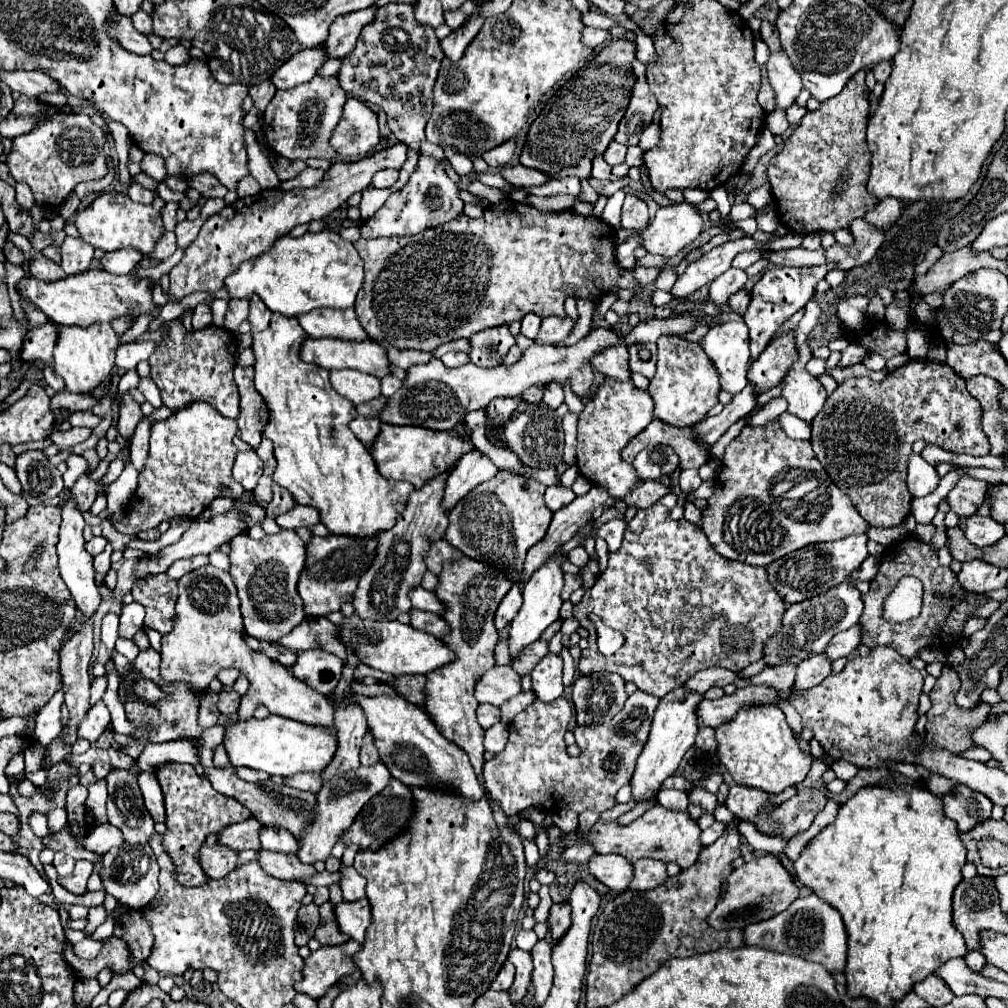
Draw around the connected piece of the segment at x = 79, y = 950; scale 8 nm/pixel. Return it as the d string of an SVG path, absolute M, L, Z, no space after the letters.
M84 938L76 944L72 944L72 952L78 958L96 958L100 948L102 948L102 940L92 940L92 938Z

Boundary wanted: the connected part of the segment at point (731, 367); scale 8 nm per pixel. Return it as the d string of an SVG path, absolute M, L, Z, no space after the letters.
M742 318L716 324L702 338L702 348L714 364L720 384L730 394L738 394L748 384L746 372L750 362L750 338Z

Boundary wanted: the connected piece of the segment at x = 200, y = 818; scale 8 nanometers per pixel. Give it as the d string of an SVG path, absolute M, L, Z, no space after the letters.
M168 764L160 766L156 770L158 782L164 792L164 806L166 806L166 826L168 832L164 834L162 846L168 852L168 856L174 862L174 874L176 880L182 886L202 886L208 876L202 874L202 868L198 866L198 860L194 858L194 850L202 846L208 834L216 834L222 830L222 826L230 826L234 822L244 822L250 818L250 812L236 802L234 798L226 798L218 794L206 776L198 776L194 772L194 766L190 764Z

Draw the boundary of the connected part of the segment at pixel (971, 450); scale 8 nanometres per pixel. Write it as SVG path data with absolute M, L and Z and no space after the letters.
M908 362L902 368L888 372L886 380L874 382L870 378L846 378L838 388L828 394L824 408L812 420L812 448L818 462L826 468L832 482L850 496L858 514L878 528L900 526L910 514L912 496L906 488L906 466L912 454L912 442L922 438L928 444L942 446L954 454L986 456L990 444L986 444L986 434L980 426L980 406L970 398L966 382L950 370L946 364L938 362Z

